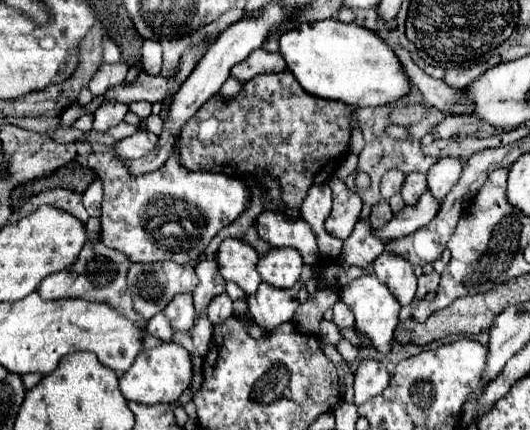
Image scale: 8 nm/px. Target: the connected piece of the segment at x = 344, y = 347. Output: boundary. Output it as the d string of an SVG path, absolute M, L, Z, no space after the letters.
M342 338L342 340L336 344L336 350L340 352L340 356L342 356L346 362L352 362L352 360L358 356L358 348L356 348L350 340L346 340L346 338Z

